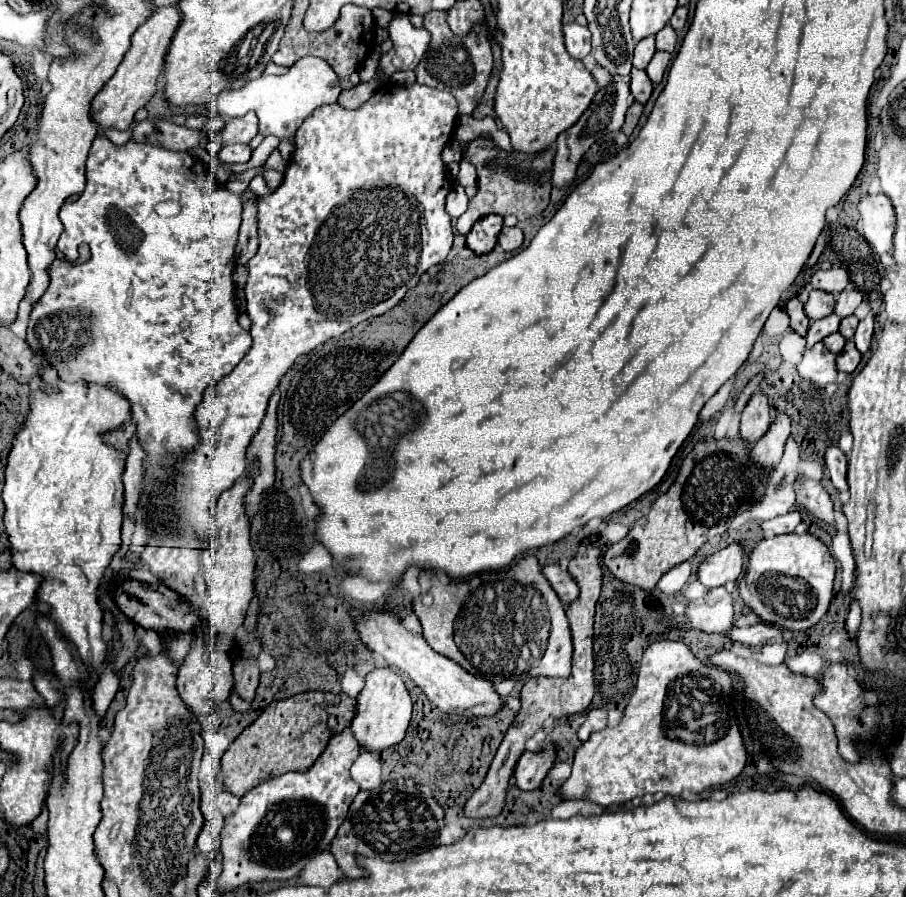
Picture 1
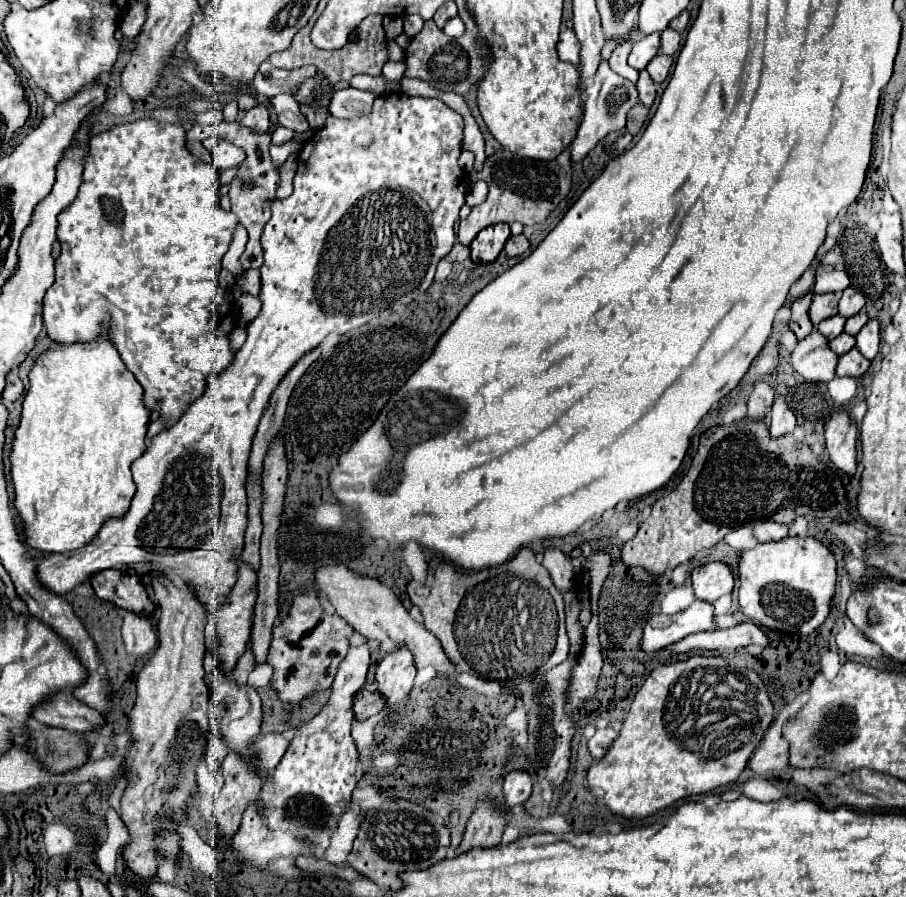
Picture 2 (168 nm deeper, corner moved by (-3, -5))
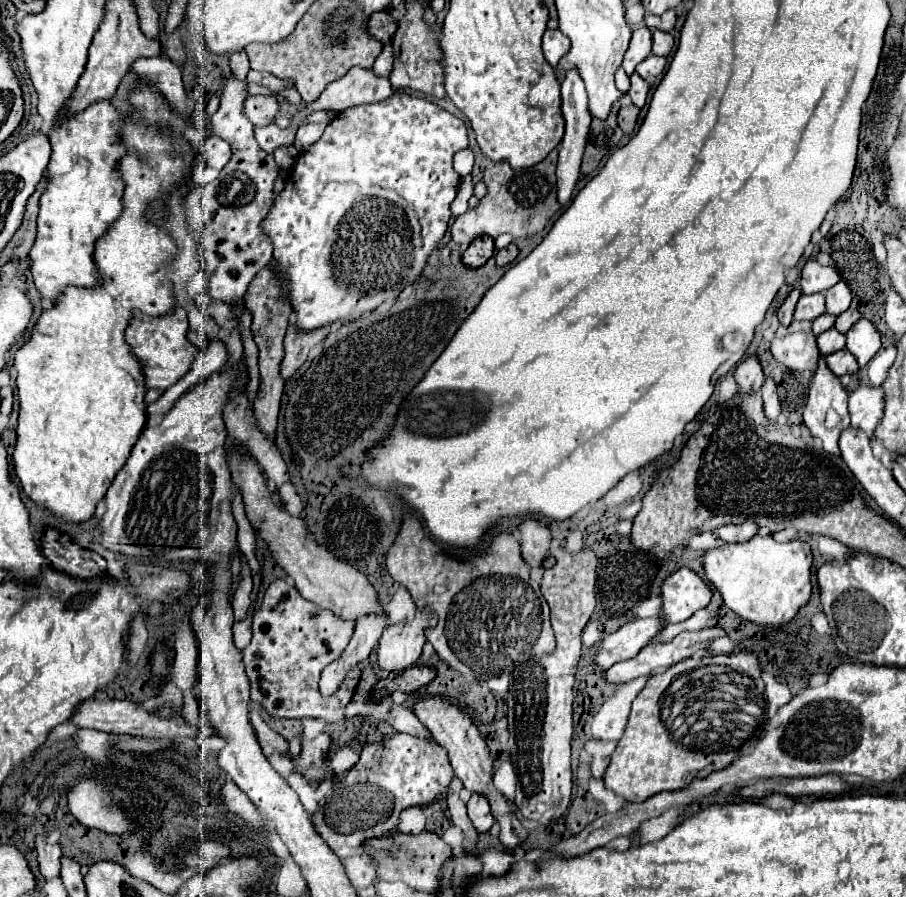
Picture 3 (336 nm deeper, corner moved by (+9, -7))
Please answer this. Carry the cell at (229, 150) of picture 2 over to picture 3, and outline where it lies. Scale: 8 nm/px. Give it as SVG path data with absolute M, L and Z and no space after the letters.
M212 135L212 137L208 137L204 141L200 153L202 153L202 157L204 157L208 167L222 169L228 163L228 159L230 159L230 145L224 139Z

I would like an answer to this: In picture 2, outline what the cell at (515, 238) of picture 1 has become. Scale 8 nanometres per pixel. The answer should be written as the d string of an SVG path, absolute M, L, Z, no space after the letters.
M512 235L512 237L508 237L504 249L506 249L506 255L508 257L522 255L528 249L528 239L524 235Z

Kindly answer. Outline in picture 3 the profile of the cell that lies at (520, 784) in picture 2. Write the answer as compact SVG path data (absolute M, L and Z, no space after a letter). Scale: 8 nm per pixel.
M474 793L466 805L468 805L468 817L470 817L470 821L474 823L476 831L478 831L478 833L490 831L490 827L494 825L494 817L492 817L488 799Z

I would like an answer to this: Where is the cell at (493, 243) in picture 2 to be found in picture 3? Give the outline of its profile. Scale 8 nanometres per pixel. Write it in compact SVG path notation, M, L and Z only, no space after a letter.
M478 237L470 243L470 247L466 249L462 261L468 265L468 267L482 267L492 255L494 255L496 247L494 247L494 239L492 237Z

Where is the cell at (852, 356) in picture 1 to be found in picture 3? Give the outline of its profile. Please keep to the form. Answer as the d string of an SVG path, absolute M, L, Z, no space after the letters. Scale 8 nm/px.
M840 349L840 351L832 353L832 355L828 355L828 357L826 357L826 363L828 363L828 369L830 369L834 375L838 375L838 377L842 377L842 375L846 375L846 373L856 373L856 371L858 371L856 357L852 357L852 355L848 353L848 349Z

